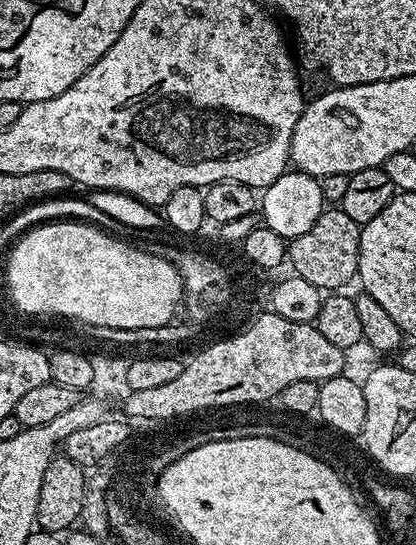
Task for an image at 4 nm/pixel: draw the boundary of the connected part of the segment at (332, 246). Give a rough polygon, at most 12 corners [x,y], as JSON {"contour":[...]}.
{"contour":[[326,208],[288,243],[292,273],[322,292],[357,278],[361,227]]}

